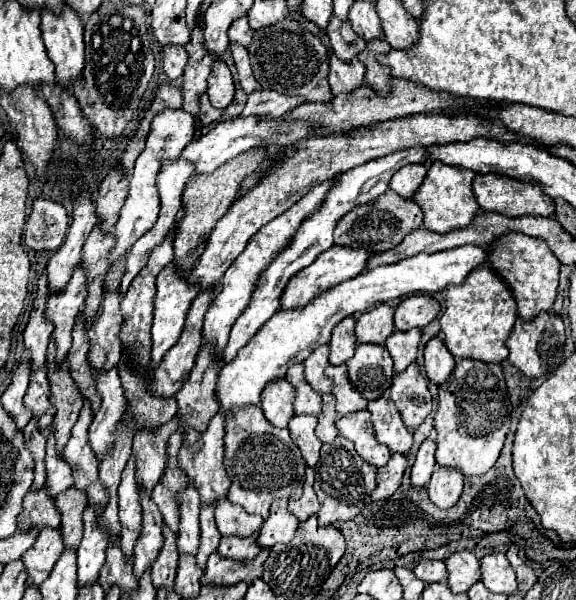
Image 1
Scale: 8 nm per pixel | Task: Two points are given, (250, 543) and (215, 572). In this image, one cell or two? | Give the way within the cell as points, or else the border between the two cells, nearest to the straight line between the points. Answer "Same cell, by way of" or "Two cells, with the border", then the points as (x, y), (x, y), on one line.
Two cells, with the border (216, 552), (220, 554), (220, 556), (223, 556), (224, 558), (238, 559), (239, 561), (244, 561), (245, 559), (255, 558), (260, 553), (261, 547)

